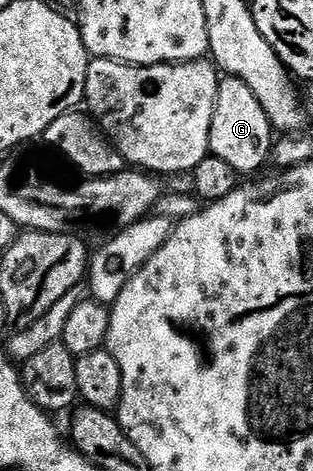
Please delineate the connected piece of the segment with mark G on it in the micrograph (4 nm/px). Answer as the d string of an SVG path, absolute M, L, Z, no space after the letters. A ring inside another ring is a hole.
M224 75L219 82L213 110L210 155L216 156L220 165L247 174L257 171L266 160L270 161L272 149L273 129L265 110L261 110L261 102L257 102L257 94L253 94L253 90L237 77Z

